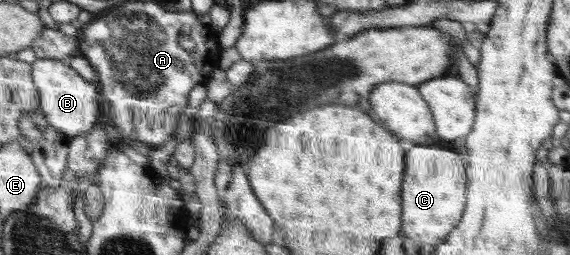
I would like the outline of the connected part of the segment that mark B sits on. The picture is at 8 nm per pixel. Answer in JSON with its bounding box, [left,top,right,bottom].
[31,59,98,138]

